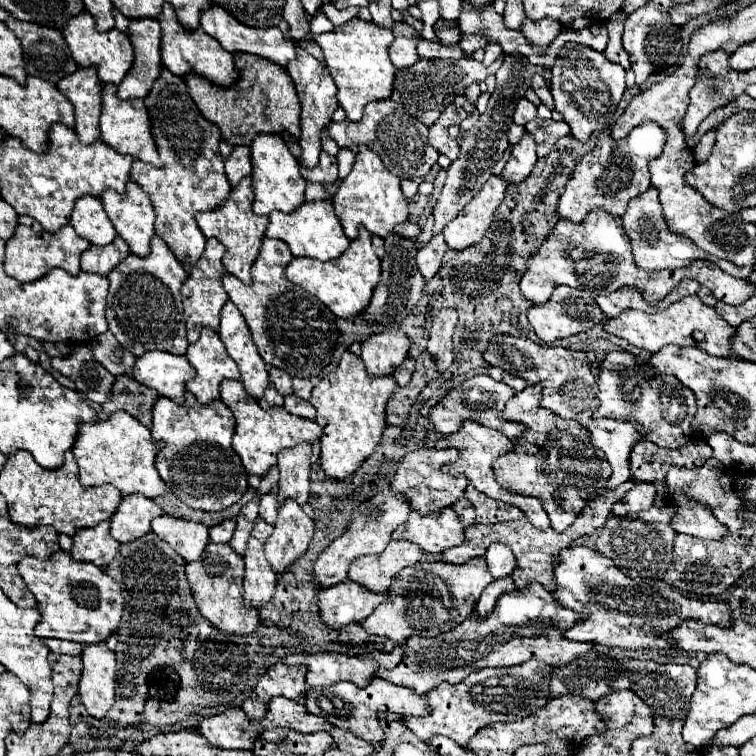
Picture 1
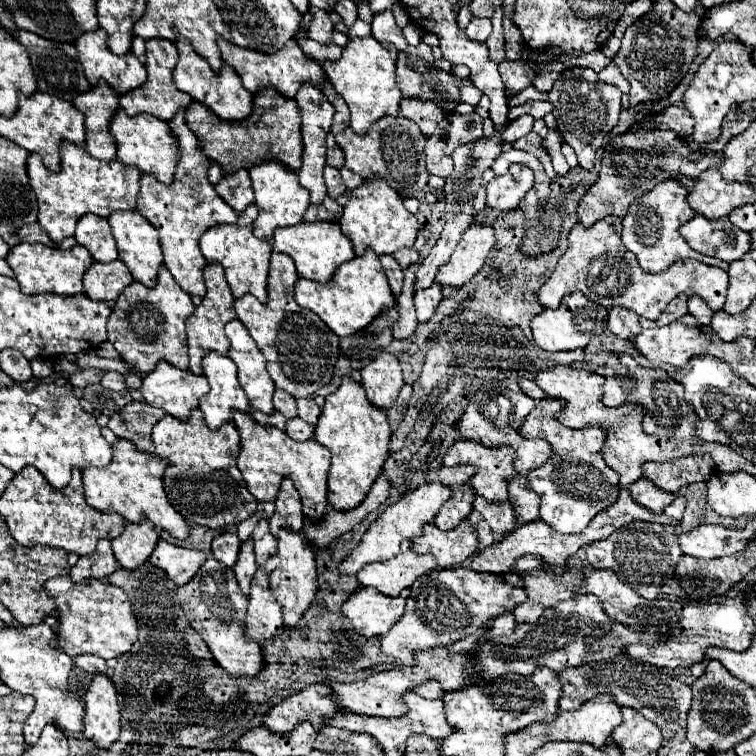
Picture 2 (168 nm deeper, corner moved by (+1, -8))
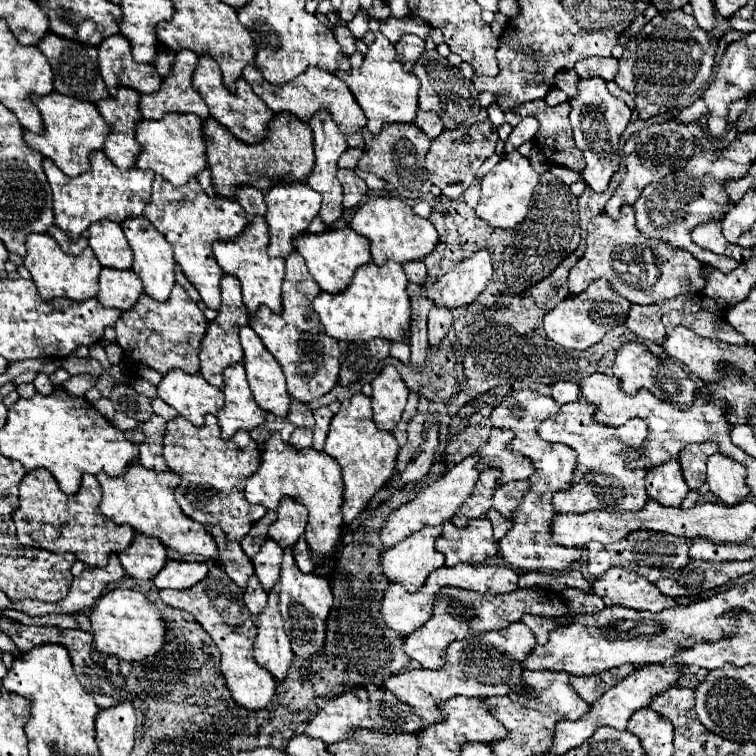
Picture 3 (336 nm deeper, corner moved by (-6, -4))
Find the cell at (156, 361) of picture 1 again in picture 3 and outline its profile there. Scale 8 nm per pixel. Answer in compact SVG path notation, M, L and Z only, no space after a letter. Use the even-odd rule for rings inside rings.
M180 368L170 370L162 378L158 384L158 396L194 426L202 426L204 416L216 414L224 404L220 388L204 382L200 374L186 374Z

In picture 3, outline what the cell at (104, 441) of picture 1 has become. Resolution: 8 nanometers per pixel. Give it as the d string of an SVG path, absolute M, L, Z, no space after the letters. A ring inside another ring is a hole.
M132 462L124 474L120 476L108 476L98 474L96 480L102 486L102 502L100 512L110 518L116 524L130 524L134 530L156 536L164 542L164 546L170 546L182 554L202 554L204 558L216 558L216 542L210 536L210 532L196 520L188 518L180 506L174 500L174 488L180 484L180 476L172 470L150 470L144 468L140 462Z

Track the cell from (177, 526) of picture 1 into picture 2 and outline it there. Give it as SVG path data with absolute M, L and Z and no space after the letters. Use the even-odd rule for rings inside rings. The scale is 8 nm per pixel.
M159 540L155 552L151 554L151 564L161 568L177 586L187 584L199 570L199 566L209 558L209 554L199 550L181 548Z

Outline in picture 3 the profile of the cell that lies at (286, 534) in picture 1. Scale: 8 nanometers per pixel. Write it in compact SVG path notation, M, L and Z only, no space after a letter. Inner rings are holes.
M286 548L282 570L280 570L280 614L284 618L284 630L292 640L294 654L304 658L322 654L324 622L330 608L332 608L332 590L330 590L328 578L318 572L302 574L292 556L292 548Z

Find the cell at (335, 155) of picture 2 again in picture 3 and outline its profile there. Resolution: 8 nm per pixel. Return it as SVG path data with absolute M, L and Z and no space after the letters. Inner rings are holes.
M348 148L348 150L340 156L338 166L340 166L340 168L356 168L356 162L358 162L360 154L362 154L360 148Z

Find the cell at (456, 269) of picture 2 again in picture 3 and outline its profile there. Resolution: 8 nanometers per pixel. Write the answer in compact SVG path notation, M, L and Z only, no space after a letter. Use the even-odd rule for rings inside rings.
M486 248L476 250L470 258L464 258L446 272L432 290L426 291L419 285L408 283L406 292L411 296L422 295L432 298L436 304L458 308L470 304L492 278L492 252Z

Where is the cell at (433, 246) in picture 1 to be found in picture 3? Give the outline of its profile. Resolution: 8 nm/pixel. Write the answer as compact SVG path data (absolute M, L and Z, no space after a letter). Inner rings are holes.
M434 304L428 316L428 340L432 346L438 346L440 340L446 336L450 324L454 320L454 312L448 306Z

